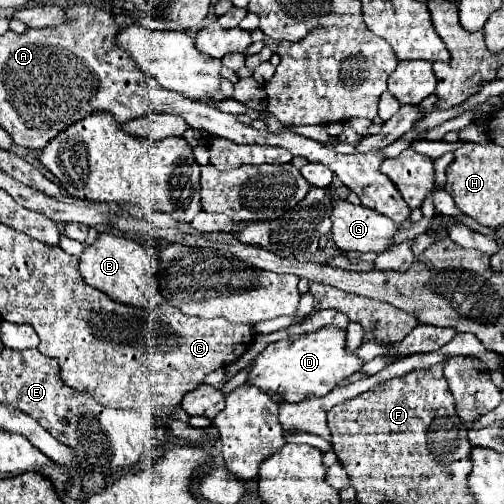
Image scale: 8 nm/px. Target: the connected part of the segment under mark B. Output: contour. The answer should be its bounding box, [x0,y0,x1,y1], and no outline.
[79,234,165,310]

